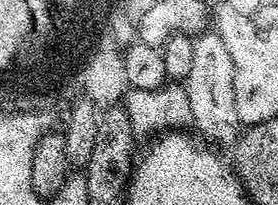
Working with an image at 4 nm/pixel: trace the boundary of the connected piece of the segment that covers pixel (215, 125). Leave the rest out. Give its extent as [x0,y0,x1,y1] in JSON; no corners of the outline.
[184,31,242,146]

